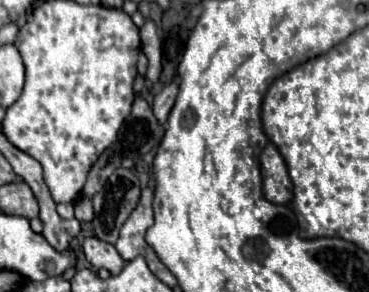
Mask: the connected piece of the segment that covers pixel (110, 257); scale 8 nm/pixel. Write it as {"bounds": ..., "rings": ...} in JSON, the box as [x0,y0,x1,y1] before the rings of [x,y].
{"bounds":[83,238,125,276],"rings":[[[87,238],[85,244],[83,244],[83,252],[85,252],[85,258],[95,268],[107,268],[111,272],[111,276],[121,272],[121,268],[125,266],[125,262],[121,260],[115,246],[107,244],[107,242],[101,242],[97,238]]]}

